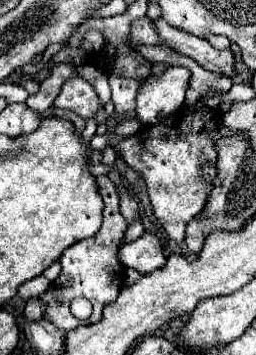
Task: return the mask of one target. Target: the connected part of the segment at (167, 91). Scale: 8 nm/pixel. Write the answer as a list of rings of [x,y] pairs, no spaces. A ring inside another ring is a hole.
[[[168,67],[160,75],[150,73],[140,81],[136,97],[136,117],[140,123],[156,123],[182,107],[188,89],[190,71],[186,67]]]

